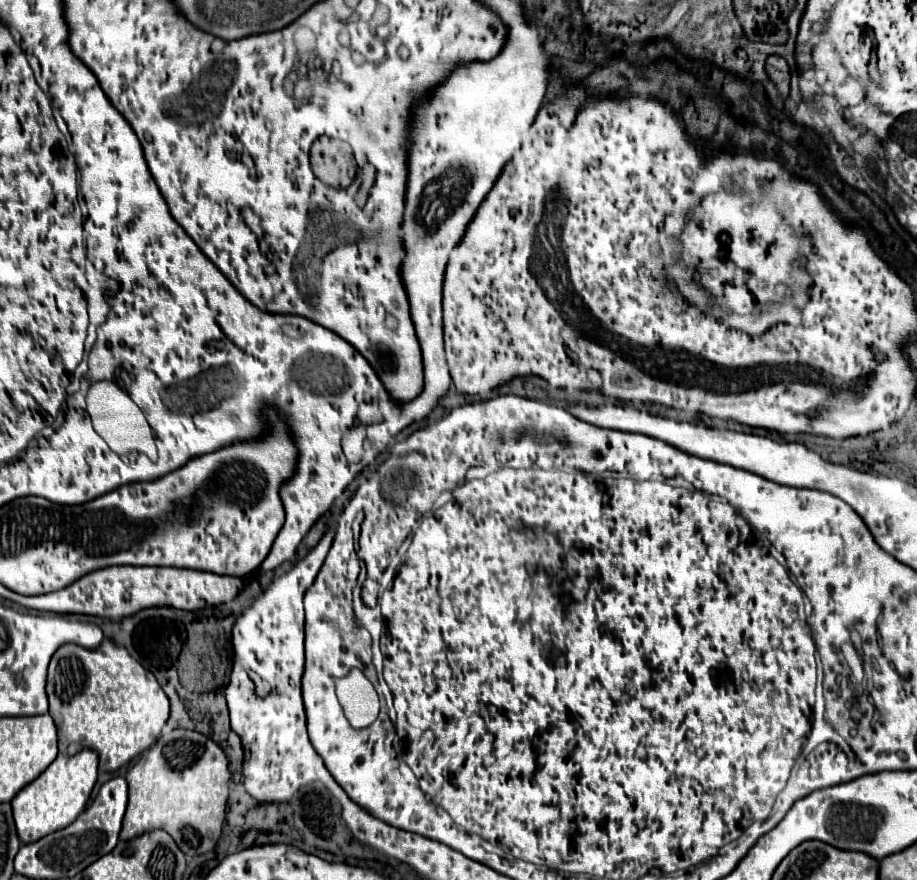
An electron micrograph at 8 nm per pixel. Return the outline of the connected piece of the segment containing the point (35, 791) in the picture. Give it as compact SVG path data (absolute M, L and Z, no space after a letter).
M84 748L74 756L58 754L56 760L34 782L24 786L12 798L12 816L20 840L24 844L36 842L42 836L72 824L76 816L84 810L90 792L94 788L96 776L98 776L98 754L94 754L92 750Z

